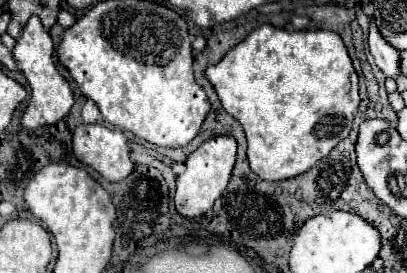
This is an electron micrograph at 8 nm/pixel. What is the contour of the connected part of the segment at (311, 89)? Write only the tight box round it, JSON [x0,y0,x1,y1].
[204,25,360,181]

